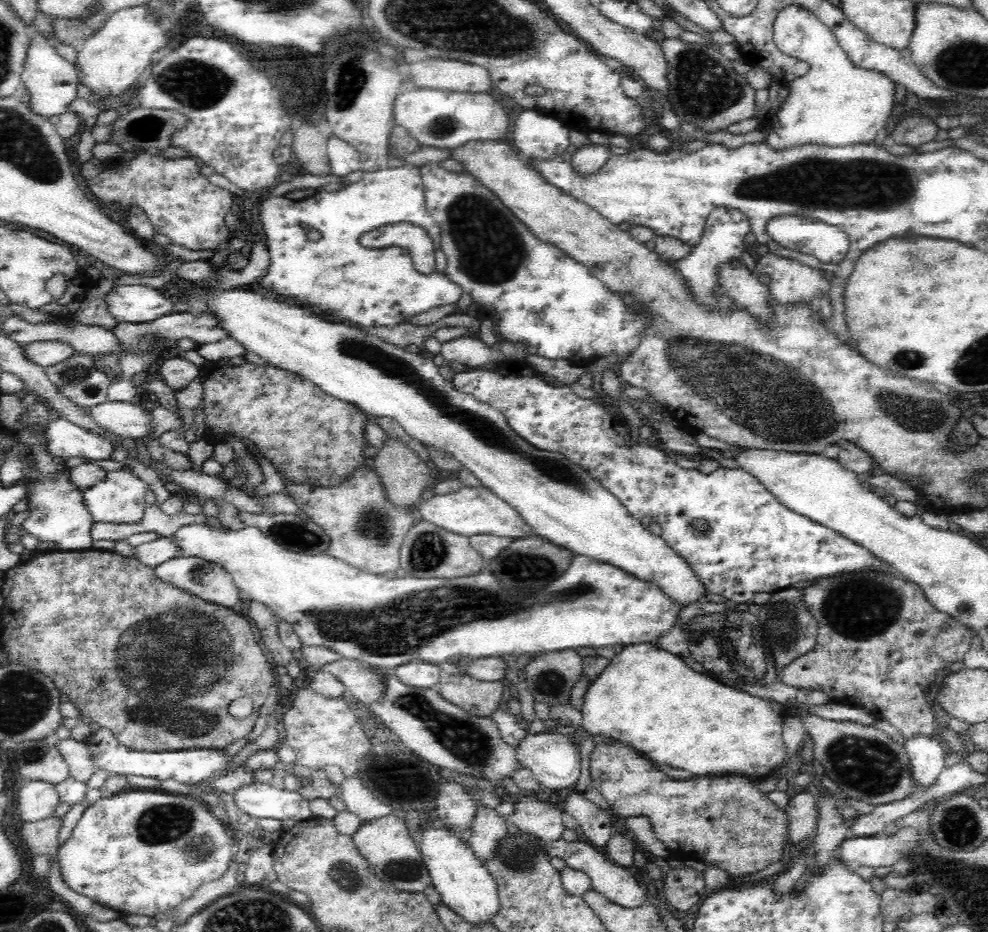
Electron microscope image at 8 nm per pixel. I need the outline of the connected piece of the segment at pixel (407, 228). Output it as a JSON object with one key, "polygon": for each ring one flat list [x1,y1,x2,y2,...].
{"polygon":[[402,222,366,232,366,234,362,234,360,244,364,248,390,246,404,248,410,255,414,271,418,275,428,275,434,272,433,243,422,228,413,226,413,224]]}

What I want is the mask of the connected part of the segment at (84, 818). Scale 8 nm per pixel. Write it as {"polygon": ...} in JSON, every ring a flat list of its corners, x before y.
{"polygon":[[134,790,134,792,122,792,122,794,103,795,96,804,91,807,87,806,78,817,77,826,74,828,71,836,60,846,56,852,57,860,61,866,62,876,66,884,82,896,96,901,102,906,114,909,119,913,125,914,142,914,142,916,158,916,162,912,171,908,176,908,181,902,190,898,200,888,200,886,214,882,222,878,227,873,232,863,235,849,234,840,228,836,227,828,220,823,211,811,204,810,204,804,196,797,173,794,170,792,142,792,142,790]]}

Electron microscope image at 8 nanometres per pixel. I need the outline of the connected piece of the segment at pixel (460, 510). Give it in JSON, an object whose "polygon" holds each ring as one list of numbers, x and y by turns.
{"polygon":[[484,485,476,488,463,486,460,491,434,495,430,500,421,501,416,509,421,519,465,537,494,535,515,540,534,536,532,527,519,515,519,512]]}

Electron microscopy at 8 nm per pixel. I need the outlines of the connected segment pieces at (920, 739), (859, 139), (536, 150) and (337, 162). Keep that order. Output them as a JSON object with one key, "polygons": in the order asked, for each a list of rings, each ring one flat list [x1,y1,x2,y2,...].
{"polygons":[[[930,735,903,736,903,748,910,758,915,780,921,786,928,786,944,769,946,749]],[[788,6,776,17,773,24,773,39,776,46,790,56,805,60,809,64,809,71,787,84,787,99,780,110,767,121,766,141,775,148,806,144,809,141,828,146,870,142,883,144,888,134,885,124,895,111,893,105,896,82,886,72,854,64,833,37,834,33,822,21,798,6]],[[525,110,514,122,512,138,521,157,554,157,566,152,571,144,569,130,564,121,538,111]],[[330,136,326,140,326,148,333,179,337,180,339,177,350,174,350,172,361,170,360,153,356,152,356,149,345,140,337,136]]]}

